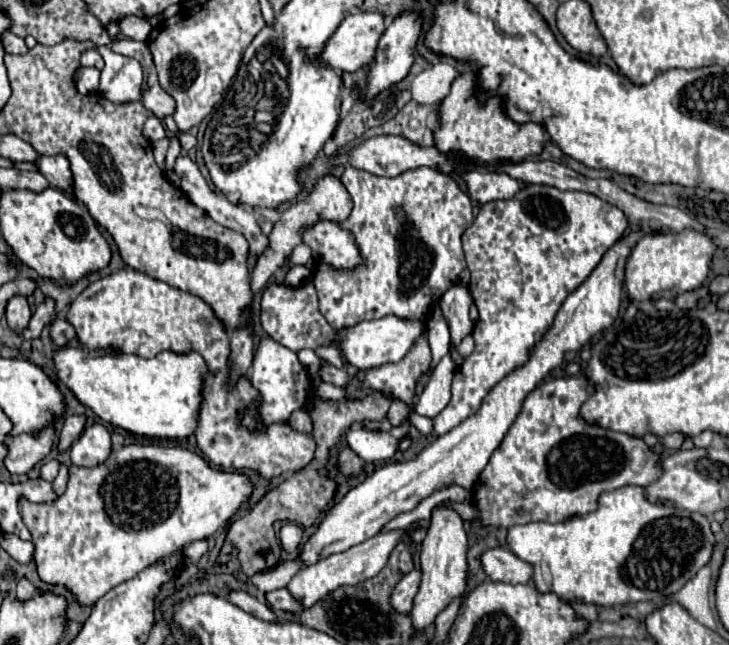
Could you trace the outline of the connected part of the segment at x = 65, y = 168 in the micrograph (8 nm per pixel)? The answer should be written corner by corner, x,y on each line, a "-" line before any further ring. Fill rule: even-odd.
40,156
36,160
36,168
48,180
50,186
64,190
64,192
72,192
70,190
72,172
70,172
68,160
64,156

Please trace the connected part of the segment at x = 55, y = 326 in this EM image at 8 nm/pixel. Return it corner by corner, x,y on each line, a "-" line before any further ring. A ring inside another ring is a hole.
56,318
56,320
50,324
50,338
52,338
52,342
54,342
58,348
62,348
62,346
70,344
70,342
76,338
76,332
74,332
74,328
68,324
68,320

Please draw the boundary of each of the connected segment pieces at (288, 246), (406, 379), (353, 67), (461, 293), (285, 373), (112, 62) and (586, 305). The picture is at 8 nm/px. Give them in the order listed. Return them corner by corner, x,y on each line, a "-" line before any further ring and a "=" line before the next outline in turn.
326,174
322,180
318,180
316,186
314,186
314,190
308,194
308,198
302,200
302,202
298,202
298,204
294,204
294,206
290,206
290,208
282,214
282,218
276,222
272,234
268,236
268,238
270,238
270,246
268,246
268,250
258,258
256,268
254,268
254,272
250,274
250,276
252,276
252,284
250,284
250,286
252,286
252,292
256,294
260,288
264,288
266,282
268,282
268,278
272,276
272,272
276,272
276,270
280,268
280,264
284,262
284,256
288,256
288,254
302,242
302,226
306,226
306,224
312,226
312,224
318,222
318,220
342,222
344,218
348,218
350,210
352,210
352,198
350,198
348,190
344,190
344,184
340,182
340,178
336,178
336,176
332,176
332,174
=
424,338
424,342
416,342
416,346
412,346
412,350
398,364
384,364
380,368
368,370
364,382
370,384
372,390
386,392
394,400
410,404
414,396
416,378
428,368
430,368
430,346
428,340
=
380,12
348,14
342,20
342,24
338,26
338,30
332,34
332,38
328,40
324,52
320,54
320,58
316,62
318,62
318,66
330,66
340,72
356,72
374,60
376,46
378,46
382,32
384,32
384,16
=
454,284
440,298
440,308
450,326
450,338
452,338
452,342
456,342
456,346
474,328
474,324
468,316
470,304
472,304
472,296
470,296
468,286
464,286
464,284
=
264,338
254,354
250,384
258,390
260,406
244,412
242,426
246,426
252,432
264,430
266,426
276,424
276,422
286,422
294,410
302,410
308,404
310,392
312,392
310,376
304,370
304,366
300,364
296,352
288,350
286,346
280,346
280,342
276,342
272,338
=
106,46
98,48
104,58
100,92
112,102
136,102
142,94
142,66
138,60
116,54
=
642,230
630,232
628,236
622,236
616,244
608,248
608,252
602,256
600,264
592,270
592,274
564,300
560,312
554,318
552,328
546,332
542,342
536,344
530,360
508,374
484,400
482,408
466,418
462,424
452,428
448,434
436,438
432,444
428,444
420,456
412,462
398,462
398,464
386,464
378,468
370,478
366,478
362,484
352,488
342,502
332,506
328,510
326,518
318,526
318,530
310,536
306,546
300,552
300,560
308,566
318,562
324,556
344,552
374,534
380,532
380,528
392,520
394,516
402,512
414,510
422,498
430,496
434,490
458,484
466,490
474,490
480,470
488,464
488,458
492,456
492,450
502,442
504,434
508,432
508,426
516,420
516,414
520,412
520,406
524,398
556,368
564,362
564,354
568,350
580,350
586,342
590,342
596,334
608,330
612,322
618,316
620,308
620,296
622,296
622,280
624,280
624,264
634,248
634,244
644,236

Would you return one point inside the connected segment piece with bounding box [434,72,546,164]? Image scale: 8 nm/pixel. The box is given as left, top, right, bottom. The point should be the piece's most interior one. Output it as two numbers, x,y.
481,131

